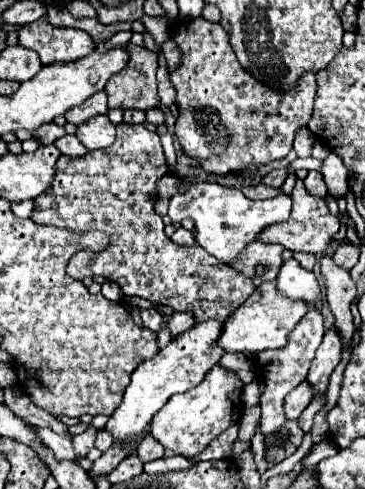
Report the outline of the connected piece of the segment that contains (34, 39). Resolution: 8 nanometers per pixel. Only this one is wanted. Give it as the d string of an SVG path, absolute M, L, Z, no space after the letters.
M46 16L28 24L28 26L22 26L18 30L18 38L20 38L20 46L34 50L40 56L44 66L48 66L52 62L74 62L74 60L84 58L84 54L90 54L94 50L94 42L92 42L88 32L76 30L76 28L54 28L48 24Z

